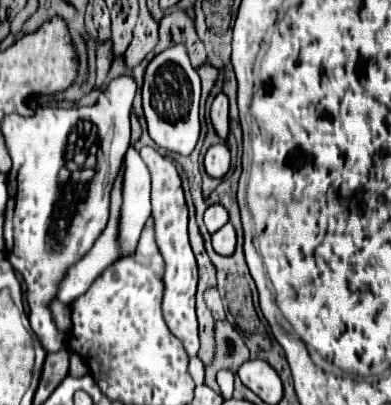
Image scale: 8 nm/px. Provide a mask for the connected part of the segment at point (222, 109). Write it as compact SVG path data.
M218 93L210 107L210 121L216 129L216 135L220 139L226 139L228 135L228 97L224 93Z

